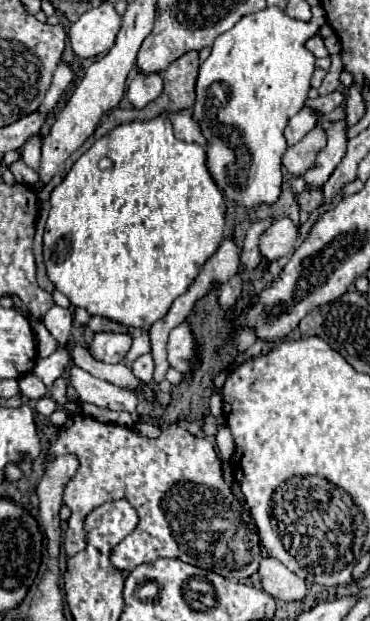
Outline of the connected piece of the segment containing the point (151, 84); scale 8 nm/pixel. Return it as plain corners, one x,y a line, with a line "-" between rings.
136,74
136,78
130,82
126,90
126,98
134,108
144,108
152,100
156,100
162,94
162,78
160,74
150,74
144,78
144,74

